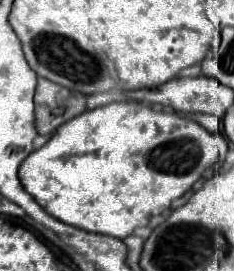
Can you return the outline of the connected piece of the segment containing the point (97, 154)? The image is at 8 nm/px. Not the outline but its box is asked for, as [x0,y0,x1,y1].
[19,101,217,239]

